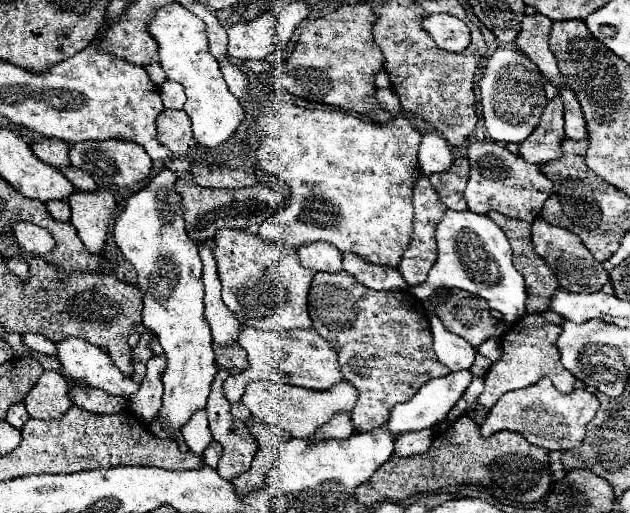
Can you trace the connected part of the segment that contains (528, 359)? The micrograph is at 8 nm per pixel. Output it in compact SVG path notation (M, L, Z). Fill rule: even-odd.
M527 314L515 324L513 330L507 332L501 340L501 348L503 348L501 360L491 364L489 372L485 374L485 390L479 396L479 404L485 408L491 408L501 398L501 394L515 390L515 388L531 386L543 376L549 376L559 392L563 394L571 392L575 388L575 376L567 372L559 360L559 352L555 344L559 334L561 334L561 328L557 324L547 322L541 314Z

